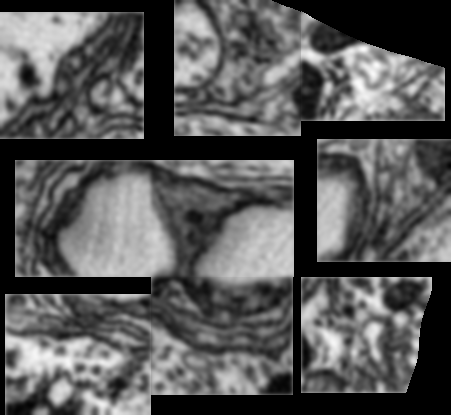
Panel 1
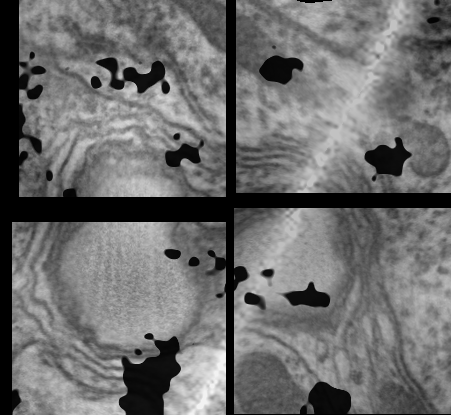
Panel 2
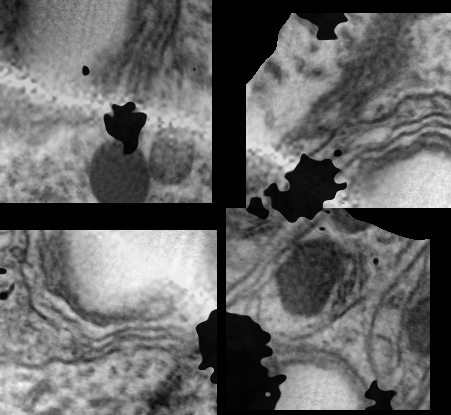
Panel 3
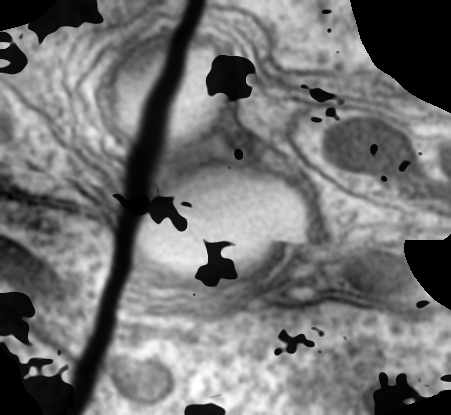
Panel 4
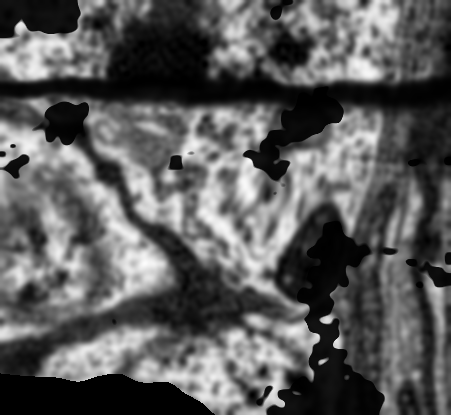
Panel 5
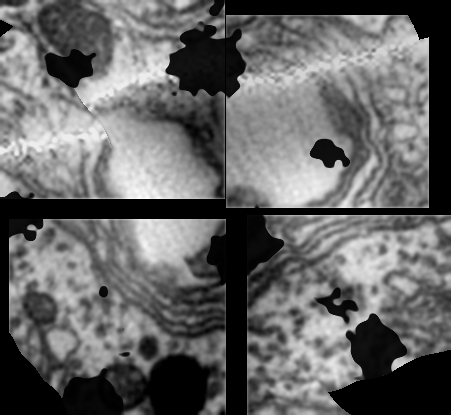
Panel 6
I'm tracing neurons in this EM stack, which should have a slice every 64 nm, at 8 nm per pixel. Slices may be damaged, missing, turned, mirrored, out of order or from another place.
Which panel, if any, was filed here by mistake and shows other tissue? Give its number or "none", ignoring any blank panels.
5

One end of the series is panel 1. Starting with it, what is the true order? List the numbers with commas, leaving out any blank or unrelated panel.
1, 6, 3, 4, 2

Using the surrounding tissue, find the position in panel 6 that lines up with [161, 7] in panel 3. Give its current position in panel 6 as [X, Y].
[109, 252]

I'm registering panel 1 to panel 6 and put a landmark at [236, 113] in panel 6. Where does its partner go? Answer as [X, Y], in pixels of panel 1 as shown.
[148, 210]

